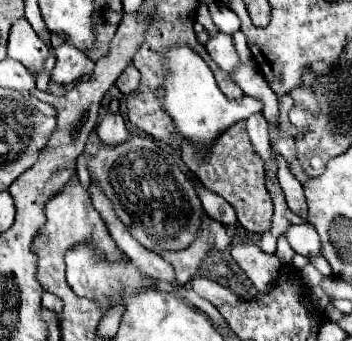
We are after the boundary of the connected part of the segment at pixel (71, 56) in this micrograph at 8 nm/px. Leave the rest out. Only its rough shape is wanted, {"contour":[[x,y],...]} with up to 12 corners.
{"contour":[[69,44],[55,48],[51,82],[71,84],[95,66]]}

